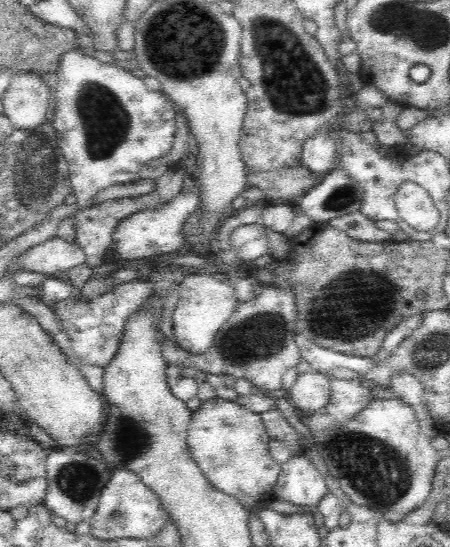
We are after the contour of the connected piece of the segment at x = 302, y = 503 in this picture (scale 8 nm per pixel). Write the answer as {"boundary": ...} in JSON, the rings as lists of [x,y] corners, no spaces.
{"boundary":[[[308,453],[292,457],[280,465],[280,475],[270,499],[290,501],[296,507],[318,507],[330,495],[330,483],[312,465]]]}

